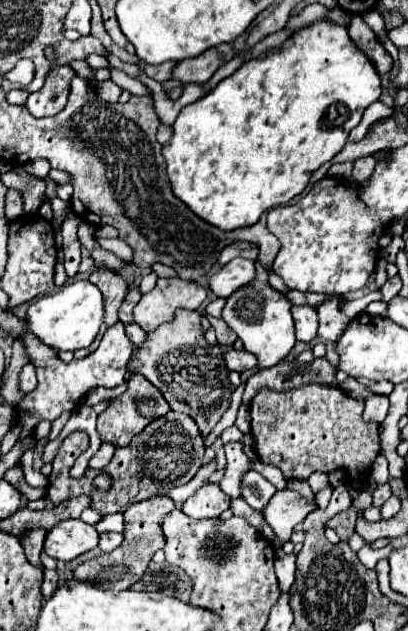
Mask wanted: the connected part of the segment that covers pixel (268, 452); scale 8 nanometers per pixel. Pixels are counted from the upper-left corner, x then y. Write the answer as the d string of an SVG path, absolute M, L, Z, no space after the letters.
M303 385L301 389L291 389L289 393L273 393L271 389L261 389L253 397L249 409L251 409L251 435L259 459L267 465L279 467L285 479L307 479L315 471L331 473L335 469L345 469L351 479L365 483L365 477L369 475L369 469L381 451L379 425L365 423L361 419L363 401L343 393L337 387Z

